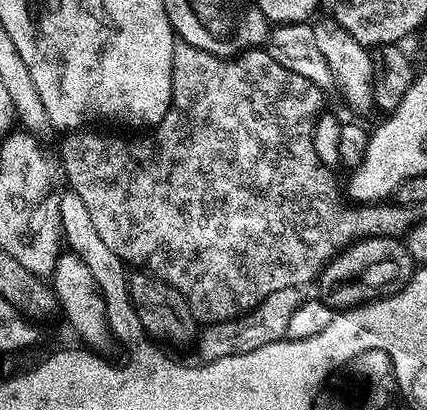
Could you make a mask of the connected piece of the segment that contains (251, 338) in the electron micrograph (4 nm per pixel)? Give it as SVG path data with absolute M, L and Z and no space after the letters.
M284 287L282 291L273 291L273 295L265 295L255 309L243 313L240 317L233 317L228 321L212 321L207 329L198 334L200 362L225 359L229 355L245 355L245 351L257 351L257 347L265 347L265 343L277 343L287 336L289 318L293 311L305 299L299 289Z

